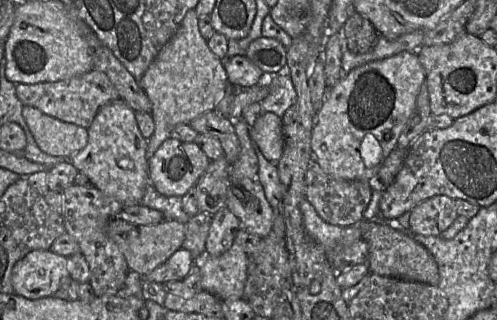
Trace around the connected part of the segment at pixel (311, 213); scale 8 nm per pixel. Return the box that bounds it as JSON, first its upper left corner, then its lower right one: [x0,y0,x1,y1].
[300,198,344,250]

